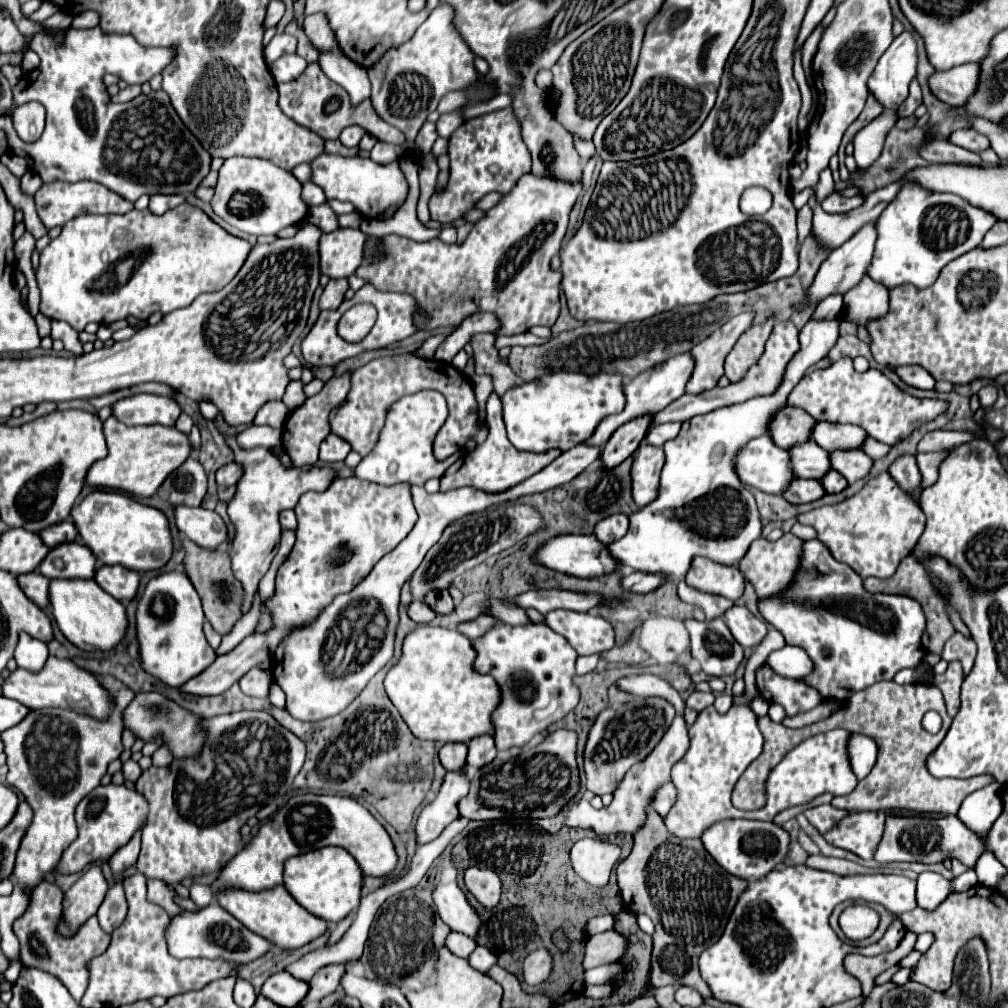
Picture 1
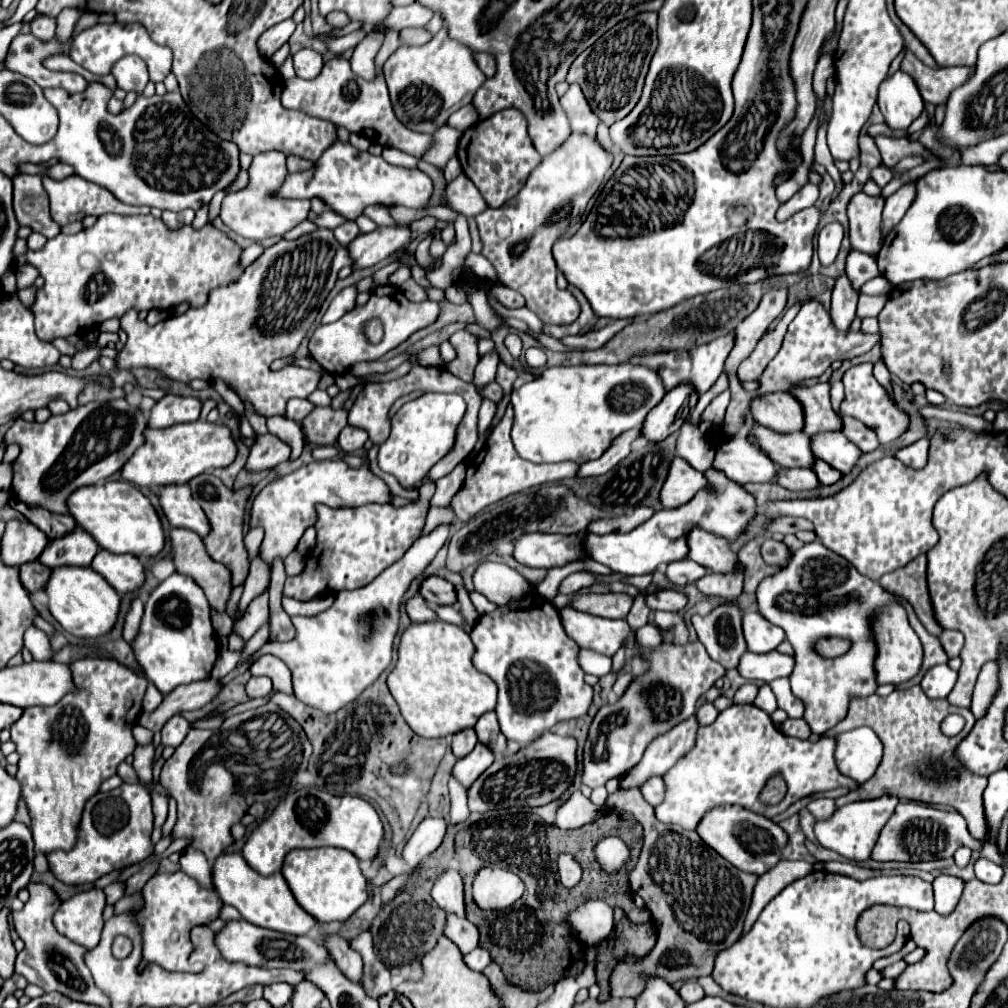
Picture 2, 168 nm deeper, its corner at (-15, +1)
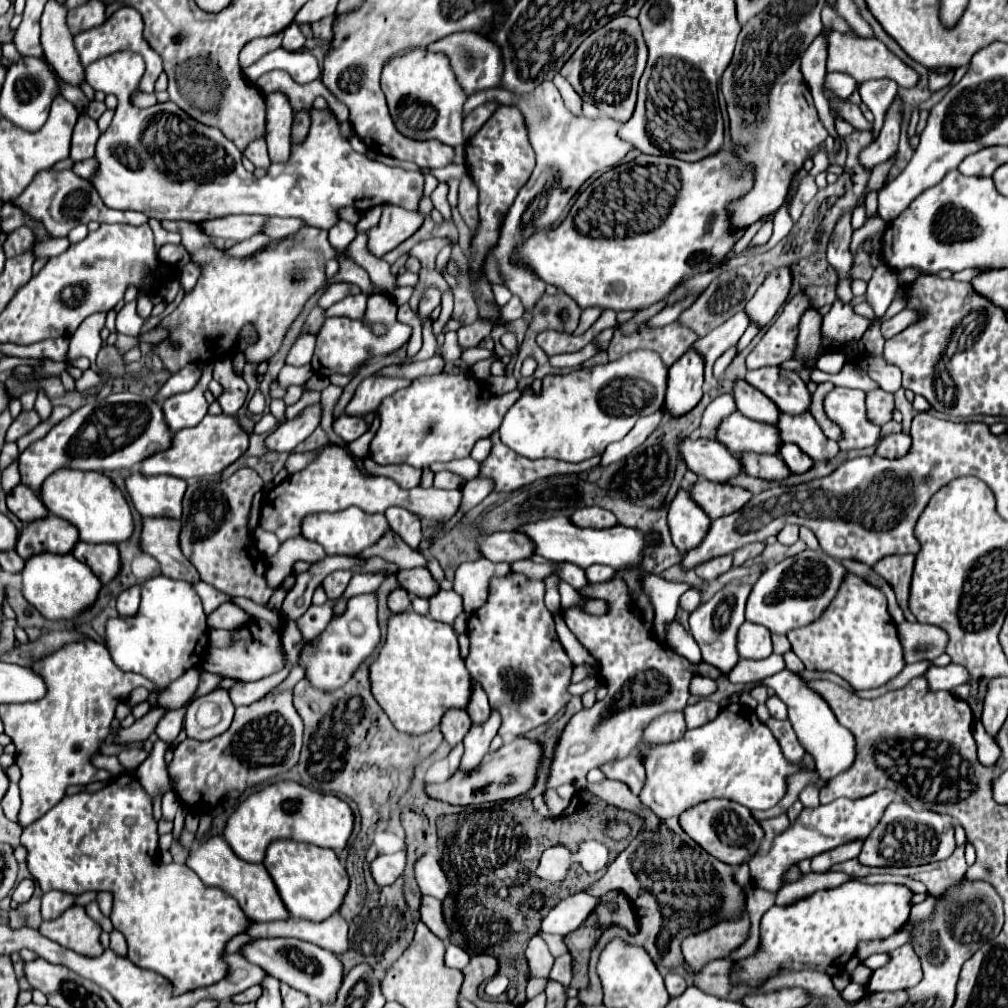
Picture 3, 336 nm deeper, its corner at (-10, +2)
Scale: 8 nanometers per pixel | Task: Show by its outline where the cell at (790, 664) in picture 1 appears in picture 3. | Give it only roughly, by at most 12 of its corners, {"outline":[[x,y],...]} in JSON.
{"outline":[[783,656],[739,660],[733,684],[753,684],[785,668]]}

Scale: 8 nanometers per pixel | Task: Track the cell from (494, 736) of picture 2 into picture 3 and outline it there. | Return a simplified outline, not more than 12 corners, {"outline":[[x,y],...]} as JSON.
{"outline":[[473,682],[467,714],[485,722],[491,712],[487,694]]}

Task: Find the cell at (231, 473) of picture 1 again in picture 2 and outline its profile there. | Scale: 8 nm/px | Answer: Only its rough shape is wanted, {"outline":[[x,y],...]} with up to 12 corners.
{"outline":[[256,437],[246,471],[268,471],[290,459],[278,437]]}

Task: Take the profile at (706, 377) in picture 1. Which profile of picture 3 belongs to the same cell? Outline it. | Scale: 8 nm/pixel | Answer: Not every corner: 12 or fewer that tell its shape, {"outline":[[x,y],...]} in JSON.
{"outline":[[791,268],[773,270],[745,306],[751,322],[769,324],[787,300]]}

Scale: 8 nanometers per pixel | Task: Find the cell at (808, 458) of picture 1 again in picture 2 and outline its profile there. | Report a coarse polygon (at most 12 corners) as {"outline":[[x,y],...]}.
{"outline":[[756,425],[756,443],[786,469],[816,457],[804,433],[776,433]]}

